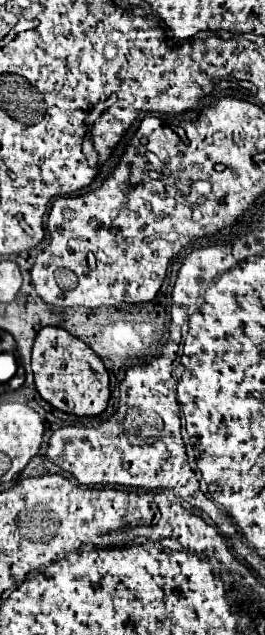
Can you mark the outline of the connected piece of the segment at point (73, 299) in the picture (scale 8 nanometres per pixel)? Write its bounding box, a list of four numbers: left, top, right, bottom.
[30,116,240,308]

